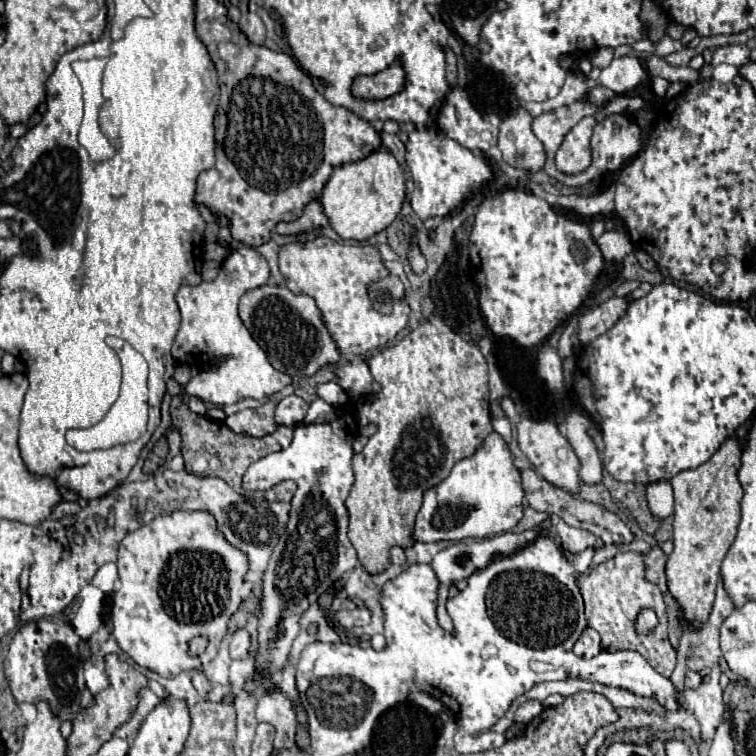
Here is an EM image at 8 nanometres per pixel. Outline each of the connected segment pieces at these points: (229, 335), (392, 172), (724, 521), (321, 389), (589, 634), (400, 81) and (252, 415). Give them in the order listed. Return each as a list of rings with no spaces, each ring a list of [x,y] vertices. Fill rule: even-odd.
[[[242,246],[224,262],[218,278],[212,282],[202,282],[198,286],[182,286],[176,294],[176,302],[182,314],[180,330],[176,334],[172,356],[180,364],[203,365],[214,356],[224,356],[216,370],[202,371],[190,380],[184,388],[188,396],[200,398],[214,406],[236,404],[242,398],[268,400],[272,394],[280,392],[284,386],[292,384],[292,378],[274,370],[268,362],[268,354],[258,346],[252,334],[246,330],[238,318],[238,302],[244,292],[264,286],[270,278],[266,258],[252,246]]]
[[[380,146],[370,156],[336,168],[322,190],[322,206],[332,228],[346,240],[368,240],[376,232],[388,228],[400,214],[406,196],[404,170],[390,150]]]
[[[728,438],[708,462],[684,470],[670,480],[674,488],[674,550],[666,562],[666,580],[672,598],[678,602],[680,626],[696,622],[700,630],[710,618],[720,566],[736,538],[740,522],[740,500],[744,492],[736,476],[738,468],[740,446]]]
[[[326,382],[326,384],[320,384],[318,386],[318,396],[322,398],[322,400],[326,400],[328,404],[332,404],[332,406],[344,406],[346,404],[346,392],[344,392],[344,388],[340,386],[340,384],[336,384],[336,382]]]
[[[584,628],[578,642],[574,644],[574,654],[580,658],[594,658],[600,652],[602,652],[602,646],[600,646],[598,632],[592,628]]]
[[[398,62],[390,68],[374,74],[374,76],[360,76],[352,84],[352,94],[366,98],[366,100],[382,100],[388,98],[404,88],[404,70]]]
[[[264,402],[256,410],[240,410],[240,412],[230,414],[226,418],[226,426],[234,434],[246,434],[246,436],[262,438],[266,434],[276,432],[276,428],[278,428],[278,424],[274,420],[274,408],[276,408],[274,402]]]

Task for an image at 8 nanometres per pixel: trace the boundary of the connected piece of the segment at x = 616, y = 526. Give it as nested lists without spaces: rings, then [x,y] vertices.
[[[524,468],[520,470],[522,474],[522,484],[524,484],[524,494],[526,494],[526,502],[540,510],[540,512],[548,512],[548,514],[558,514],[562,520],[566,520],[570,526],[576,526],[576,528],[584,528],[584,530],[590,530],[594,536],[600,536],[604,542],[614,542],[614,544],[620,544],[620,542],[630,542],[632,540],[632,532],[630,528],[620,520],[618,514],[610,512],[608,508],[604,506],[598,506],[598,504],[592,504],[592,502],[586,502],[562,488],[554,488],[548,480],[542,480],[542,476],[538,476],[534,472],[534,468]]]

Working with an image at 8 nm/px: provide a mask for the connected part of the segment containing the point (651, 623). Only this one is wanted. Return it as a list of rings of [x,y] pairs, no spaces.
[[[644,608],[644,610],[638,614],[635,628],[640,634],[648,634],[648,632],[650,632],[650,630],[652,630],[656,624],[658,624],[658,618],[656,618],[654,610]]]

